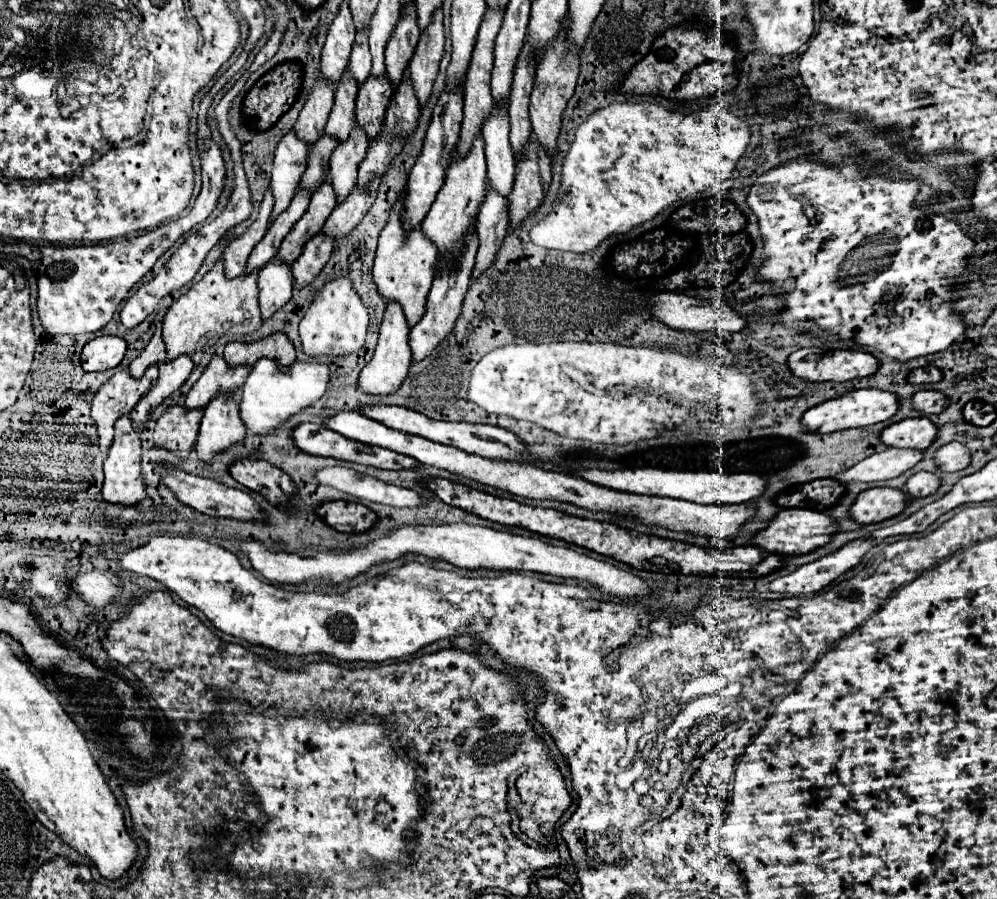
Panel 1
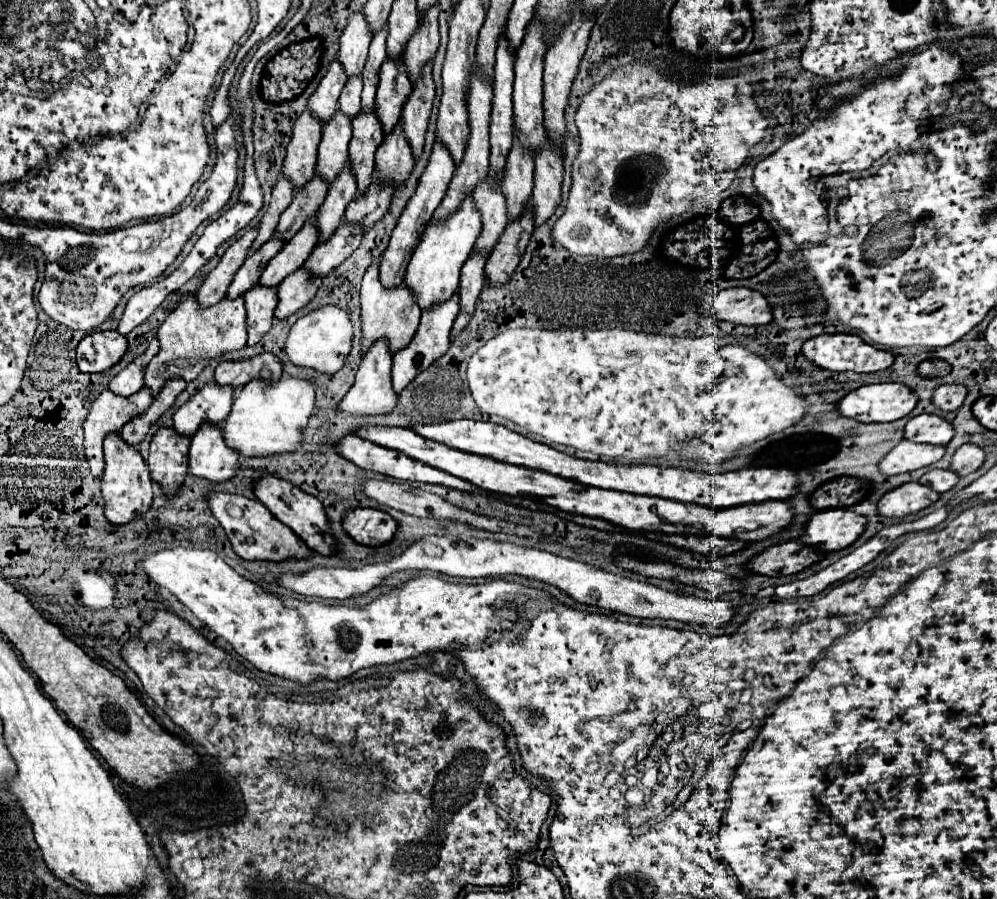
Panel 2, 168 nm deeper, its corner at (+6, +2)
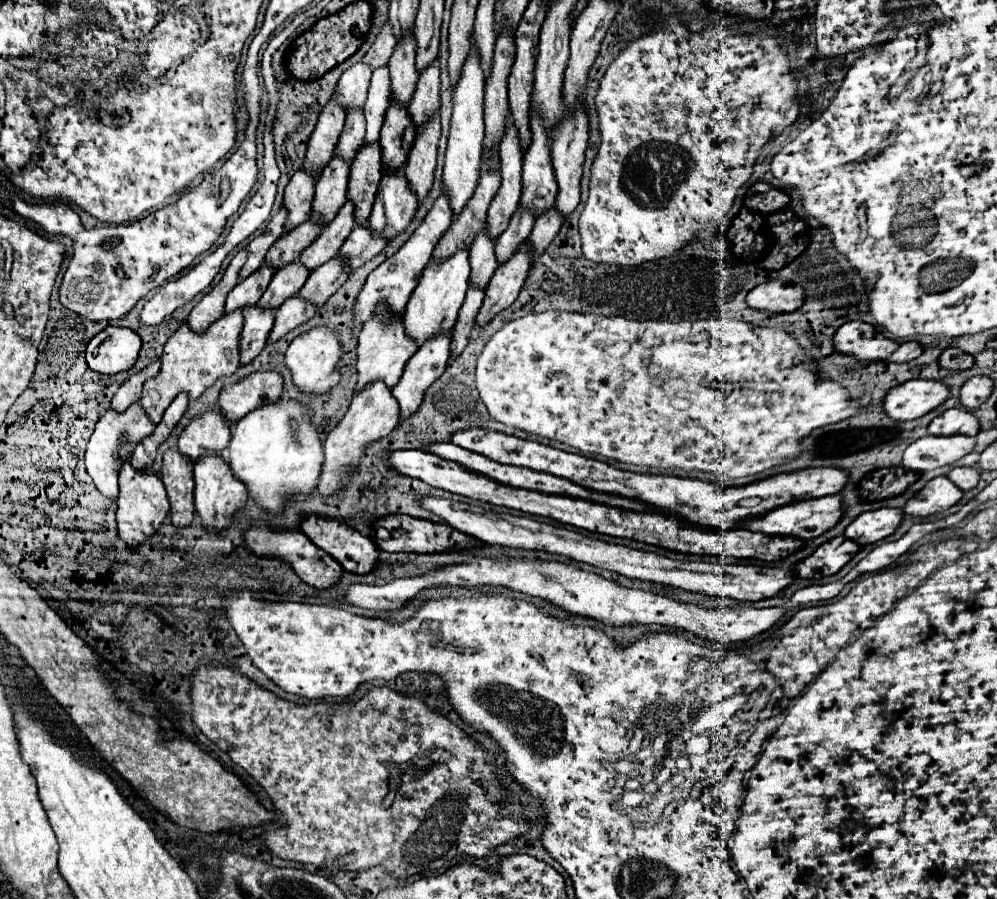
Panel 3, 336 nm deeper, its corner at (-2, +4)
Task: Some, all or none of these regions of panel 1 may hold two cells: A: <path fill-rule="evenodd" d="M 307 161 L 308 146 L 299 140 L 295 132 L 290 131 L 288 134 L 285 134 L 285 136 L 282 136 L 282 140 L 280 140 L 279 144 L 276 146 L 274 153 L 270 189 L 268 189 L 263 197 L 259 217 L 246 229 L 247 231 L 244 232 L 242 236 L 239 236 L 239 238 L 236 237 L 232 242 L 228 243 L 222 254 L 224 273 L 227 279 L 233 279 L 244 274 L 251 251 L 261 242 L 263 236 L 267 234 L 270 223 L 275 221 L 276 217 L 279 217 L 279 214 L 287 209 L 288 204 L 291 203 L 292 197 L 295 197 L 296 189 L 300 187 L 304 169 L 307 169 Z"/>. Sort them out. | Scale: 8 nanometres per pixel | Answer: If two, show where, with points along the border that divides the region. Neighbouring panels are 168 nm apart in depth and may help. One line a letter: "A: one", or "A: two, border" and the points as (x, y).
A: two, border (270, 189), (273, 199), (272, 210), (269, 216), (271, 221)

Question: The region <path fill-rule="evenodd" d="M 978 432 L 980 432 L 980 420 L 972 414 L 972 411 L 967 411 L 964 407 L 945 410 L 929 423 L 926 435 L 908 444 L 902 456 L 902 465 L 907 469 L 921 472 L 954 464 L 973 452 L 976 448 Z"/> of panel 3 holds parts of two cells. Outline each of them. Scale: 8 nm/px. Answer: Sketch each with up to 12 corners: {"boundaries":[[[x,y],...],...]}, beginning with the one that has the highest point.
{"boundaries":[[[956,407],[939,414],[926,428],[934,436],[956,432],[976,437],[980,420]],[[926,433],[908,444],[903,467],[931,471],[976,448],[976,437]]]}

